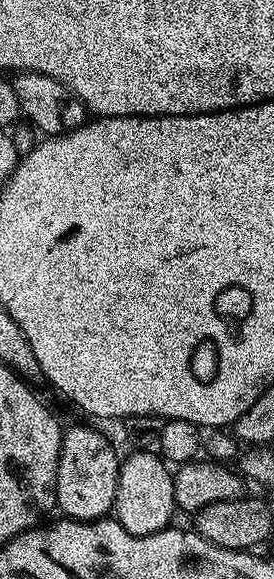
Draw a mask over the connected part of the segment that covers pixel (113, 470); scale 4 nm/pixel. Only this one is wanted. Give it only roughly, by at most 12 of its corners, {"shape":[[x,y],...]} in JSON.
{"shape":[[66,427],[60,515],[113,512],[121,460],[97,428]]}

